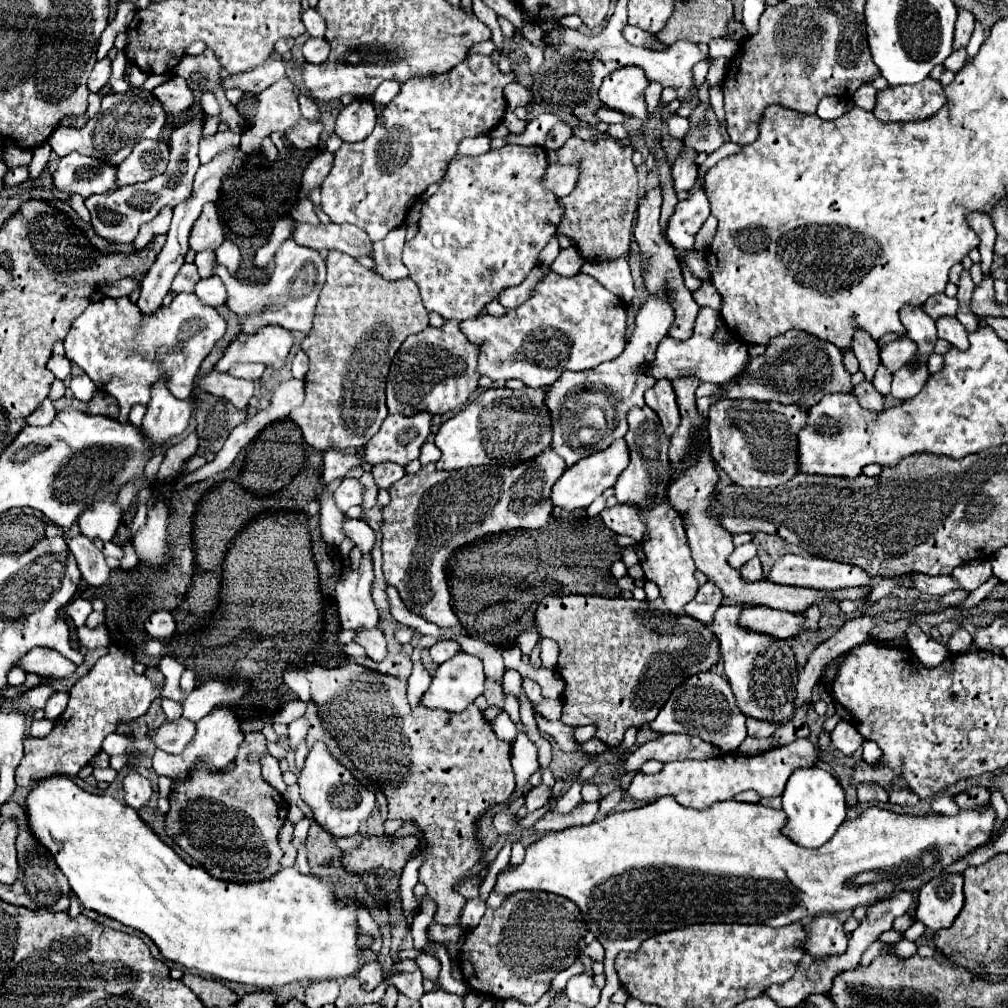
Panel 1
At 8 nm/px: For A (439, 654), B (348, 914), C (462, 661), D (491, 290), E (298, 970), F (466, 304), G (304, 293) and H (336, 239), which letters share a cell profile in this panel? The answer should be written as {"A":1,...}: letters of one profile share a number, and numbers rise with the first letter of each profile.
{"A":1,"B":2,"C":3,"D":4,"E":2,"F":4,"G":5,"H":6}

